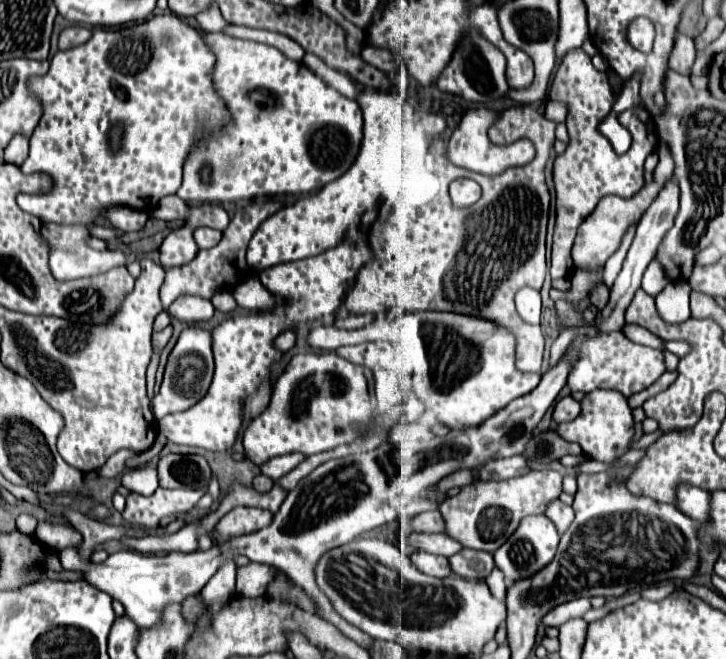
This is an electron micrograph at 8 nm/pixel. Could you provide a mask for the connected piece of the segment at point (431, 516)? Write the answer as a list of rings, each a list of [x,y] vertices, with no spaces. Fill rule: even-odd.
[[[440,510],[422,512],[410,520],[410,528],[414,532],[444,532],[444,518]]]

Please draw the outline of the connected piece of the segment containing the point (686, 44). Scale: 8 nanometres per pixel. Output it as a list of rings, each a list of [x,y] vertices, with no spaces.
[[[678,34],[676,36],[676,44],[674,44],[673,50],[669,57],[668,66],[671,68],[682,69],[682,74],[689,73],[696,58],[695,43],[690,36],[686,34]]]

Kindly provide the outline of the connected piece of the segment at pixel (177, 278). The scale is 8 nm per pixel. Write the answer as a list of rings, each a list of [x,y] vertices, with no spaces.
[[[274,200],[268,202],[256,202],[250,204],[248,208],[236,212],[236,216],[230,220],[228,228],[222,234],[222,240],[208,250],[198,250],[198,254],[192,258],[192,262],[184,264],[184,266],[176,266],[176,268],[168,268],[166,272],[166,280],[160,288],[160,300],[164,310],[168,310],[168,306],[178,298],[178,296],[200,296],[200,298],[210,298],[216,290],[220,288],[232,288],[242,276],[248,272],[248,264],[246,264],[246,246],[254,234],[254,228],[258,228],[260,220],[266,220],[268,216],[272,216],[276,210],[280,210],[280,204]]]

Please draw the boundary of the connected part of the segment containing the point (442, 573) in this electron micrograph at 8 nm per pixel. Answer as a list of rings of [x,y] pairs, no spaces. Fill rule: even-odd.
[[[414,552],[412,554],[412,564],[428,574],[428,576],[436,576],[436,578],[446,578],[452,574],[452,568],[450,568],[450,562],[448,558],[444,556],[434,556],[434,554],[428,554],[428,552]]]

